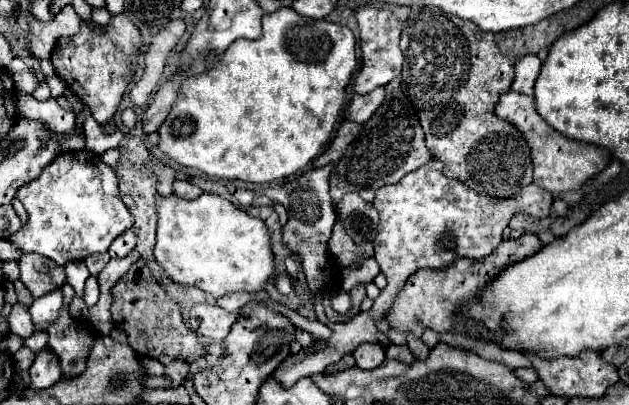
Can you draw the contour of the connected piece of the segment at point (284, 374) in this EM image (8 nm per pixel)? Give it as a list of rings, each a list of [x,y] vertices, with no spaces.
[[[432,160],[416,172],[406,174],[406,178],[402,178],[398,184],[376,190],[374,208],[380,214],[380,222],[374,236],[374,258],[388,278],[388,286],[374,300],[370,312],[360,312],[346,324],[328,324],[332,328],[332,336],[326,344],[314,344],[312,348],[304,348],[296,356],[286,358],[274,372],[274,378],[278,378],[284,386],[292,386],[302,376],[318,374],[316,364],[322,360],[312,360],[312,356],[324,348],[334,348],[344,356],[362,342],[374,342],[378,334],[374,320],[382,318],[382,314],[392,306],[394,298],[402,290],[404,282],[414,272],[422,268],[442,270],[448,268],[456,258],[484,258],[492,254],[494,248],[502,242],[502,232],[516,212],[526,212],[536,218],[546,218],[550,212],[552,194],[536,184],[524,186],[520,194],[512,198],[490,198],[476,194],[458,180],[446,178],[442,170],[444,164],[440,160]]]

